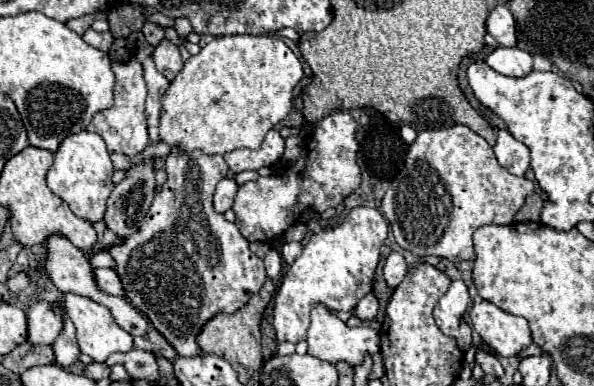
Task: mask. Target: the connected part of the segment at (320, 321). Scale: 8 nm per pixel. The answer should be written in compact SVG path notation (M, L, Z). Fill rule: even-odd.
M314 306L310 314L310 326L308 326L308 354L326 360L330 364L336 364L340 360L348 362L350 366L358 366L364 360L366 352L378 352L380 350L380 334L372 328L348 328L336 314L332 314L326 306Z

